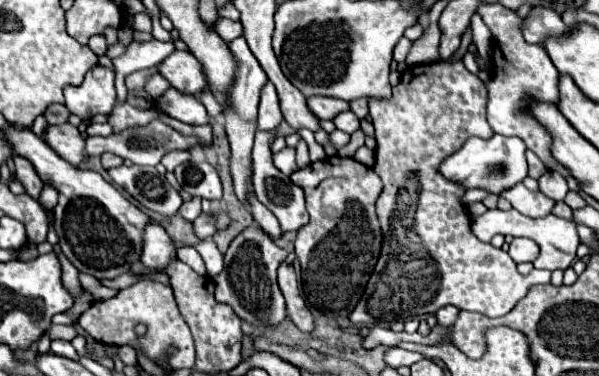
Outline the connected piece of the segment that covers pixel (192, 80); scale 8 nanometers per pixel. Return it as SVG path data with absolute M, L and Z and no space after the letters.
M174 51L160 65L158 73L170 83L172 89L198 97L204 89L208 89L206 73L202 63L190 51Z

